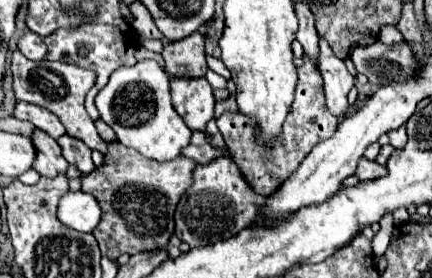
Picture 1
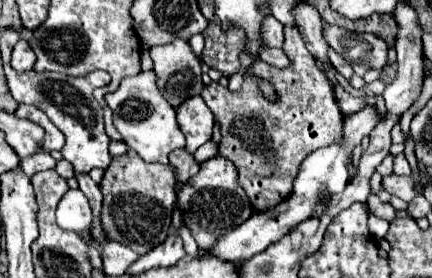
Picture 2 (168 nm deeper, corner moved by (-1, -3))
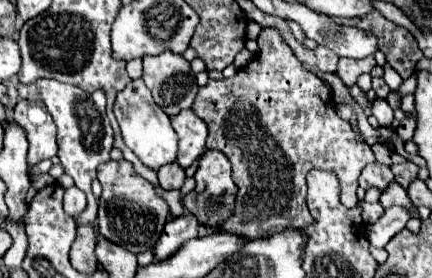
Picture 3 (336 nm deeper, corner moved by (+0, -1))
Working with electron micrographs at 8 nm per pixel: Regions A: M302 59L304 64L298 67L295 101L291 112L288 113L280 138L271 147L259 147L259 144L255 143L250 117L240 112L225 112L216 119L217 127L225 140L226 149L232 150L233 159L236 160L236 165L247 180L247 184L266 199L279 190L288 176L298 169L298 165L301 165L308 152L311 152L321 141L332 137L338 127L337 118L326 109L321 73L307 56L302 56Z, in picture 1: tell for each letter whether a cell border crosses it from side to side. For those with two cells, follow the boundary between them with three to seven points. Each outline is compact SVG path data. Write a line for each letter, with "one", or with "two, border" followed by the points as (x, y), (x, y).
A: one

